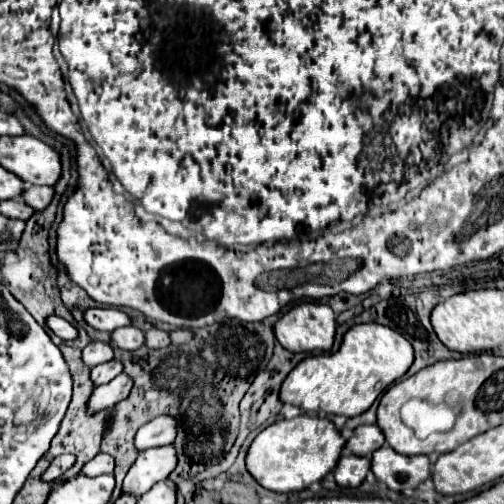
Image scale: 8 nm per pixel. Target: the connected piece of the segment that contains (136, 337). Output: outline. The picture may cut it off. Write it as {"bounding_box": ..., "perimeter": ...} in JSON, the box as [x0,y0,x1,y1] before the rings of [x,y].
{"bounding_box":[110,326,144,350],"perimeter":[[[134,326],[116,328],[110,334],[110,344],[114,344],[116,348],[122,348],[122,350],[138,350],[140,346],[144,346],[144,332]]]}

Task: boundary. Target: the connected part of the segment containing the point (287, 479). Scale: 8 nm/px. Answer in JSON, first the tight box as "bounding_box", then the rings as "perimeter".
{"bounding_box":[246,414,346,492],"perimeter":[[[300,414],[290,420],[278,420],[264,428],[250,444],[246,468],[254,480],[272,492],[298,492],[312,482],[320,482],[334,470],[346,440],[340,436],[332,420],[322,416]]]}

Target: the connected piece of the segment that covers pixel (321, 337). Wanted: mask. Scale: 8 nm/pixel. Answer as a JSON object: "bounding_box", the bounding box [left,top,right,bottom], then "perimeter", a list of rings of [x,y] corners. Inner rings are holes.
{"bounding_box":[274,302,334,352],"perimeter":[[[302,302],[276,322],[274,334],[290,352],[330,350],[334,342],[334,312],[326,304]]]}

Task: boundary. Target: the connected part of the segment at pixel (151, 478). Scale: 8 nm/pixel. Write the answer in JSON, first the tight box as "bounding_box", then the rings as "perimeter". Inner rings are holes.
{"bounding_box":[122,446,176,498],"perimeter":[[[160,446],[150,448],[148,452],[140,452],[124,478],[122,494],[138,498],[146,494],[156,482],[166,480],[174,468],[176,468],[176,452],[172,446]]]}

